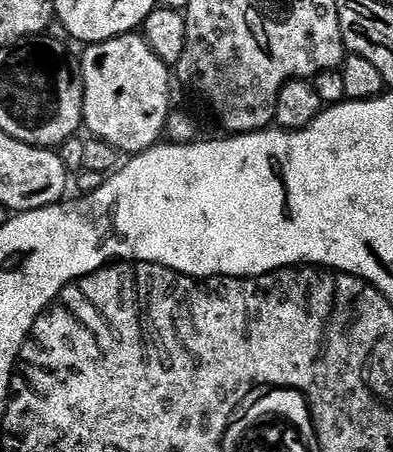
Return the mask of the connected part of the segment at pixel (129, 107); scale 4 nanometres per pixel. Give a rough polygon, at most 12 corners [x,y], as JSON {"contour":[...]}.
{"contour":[[138,32],[81,53],[83,125],[123,155],[160,144],[169,66]]}

